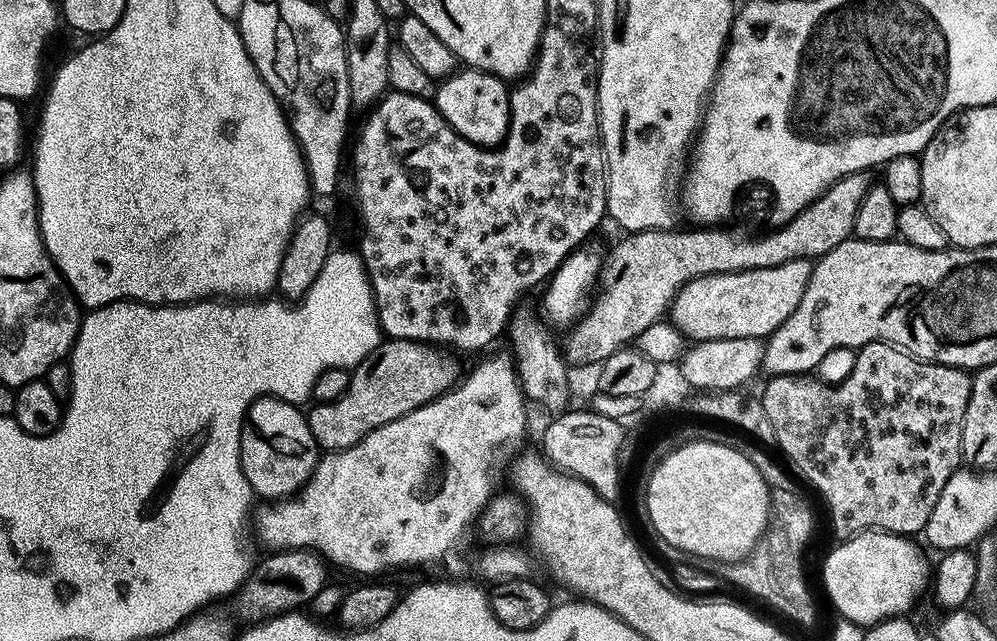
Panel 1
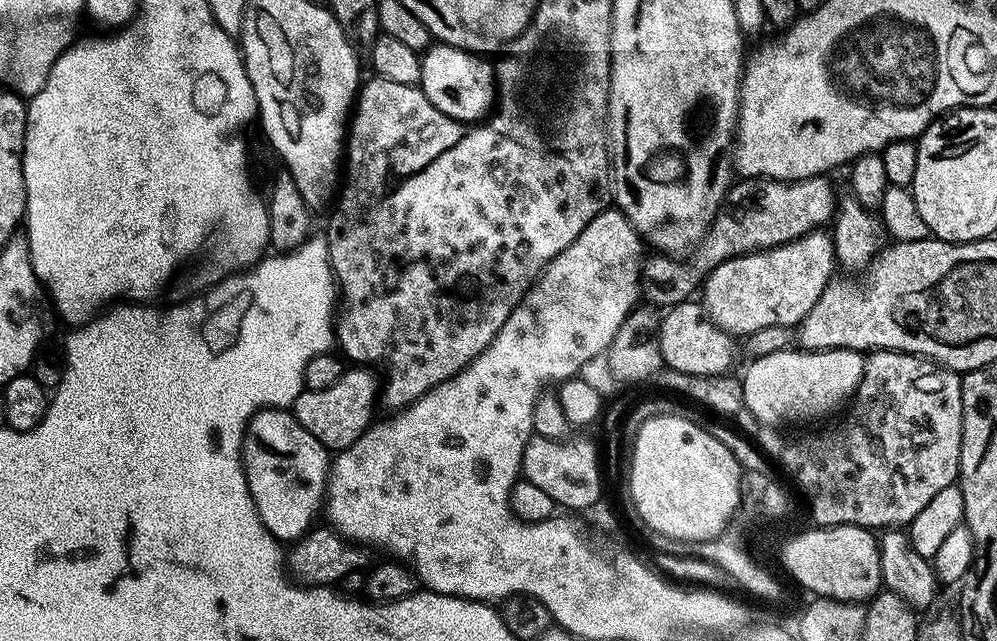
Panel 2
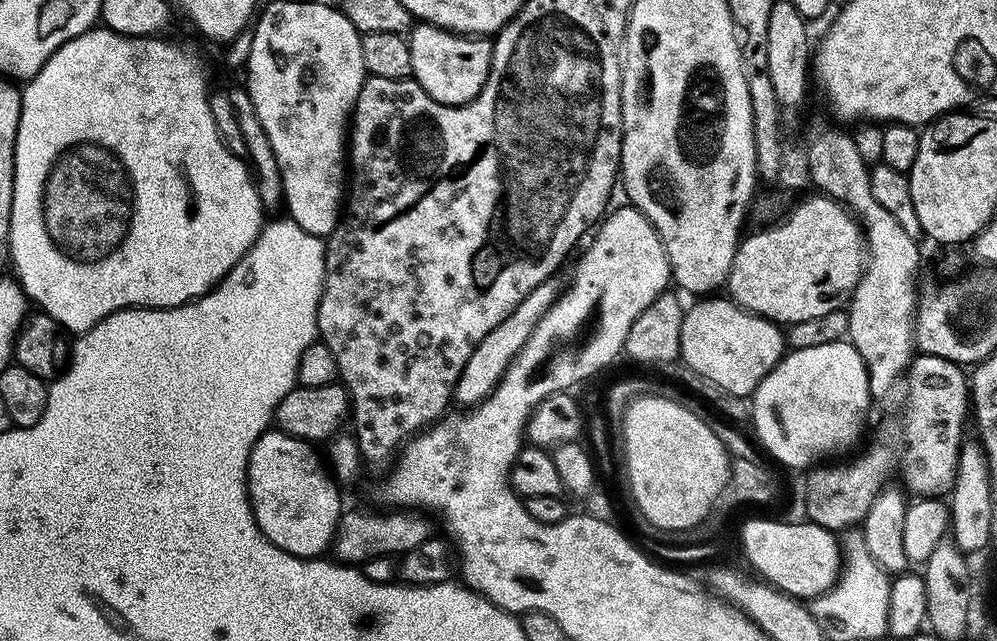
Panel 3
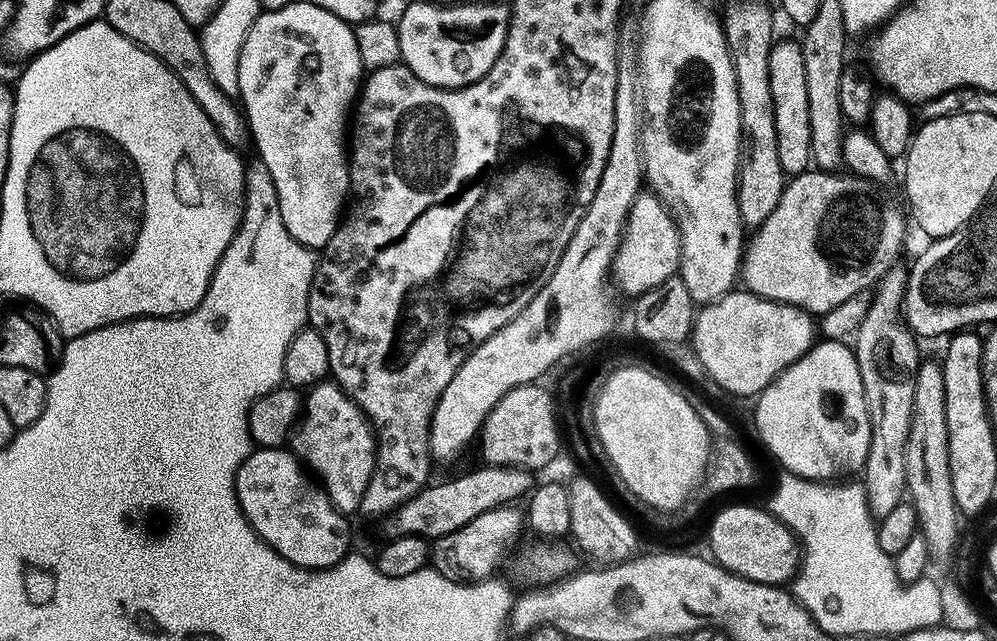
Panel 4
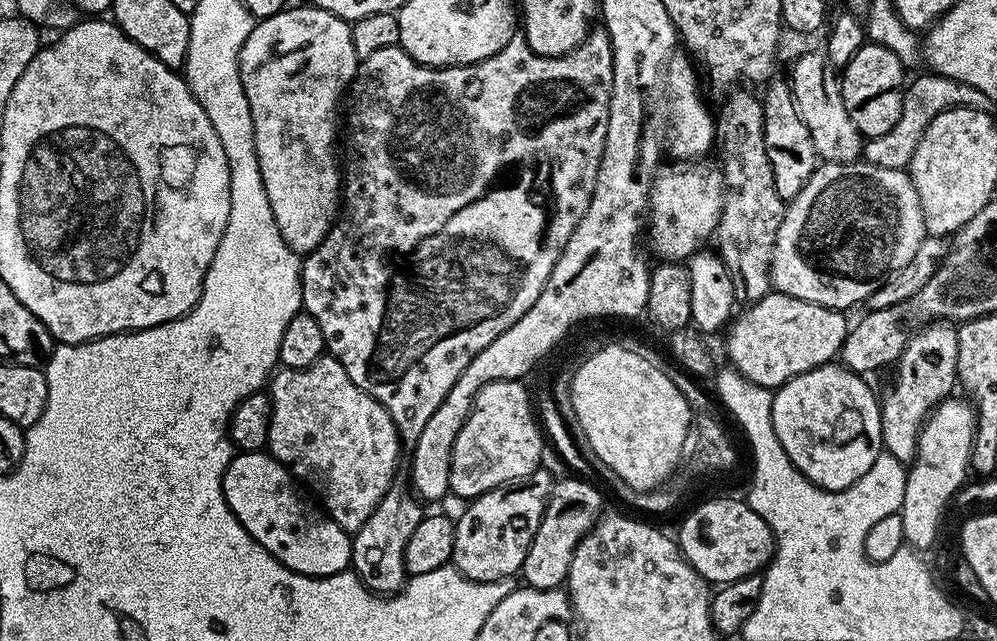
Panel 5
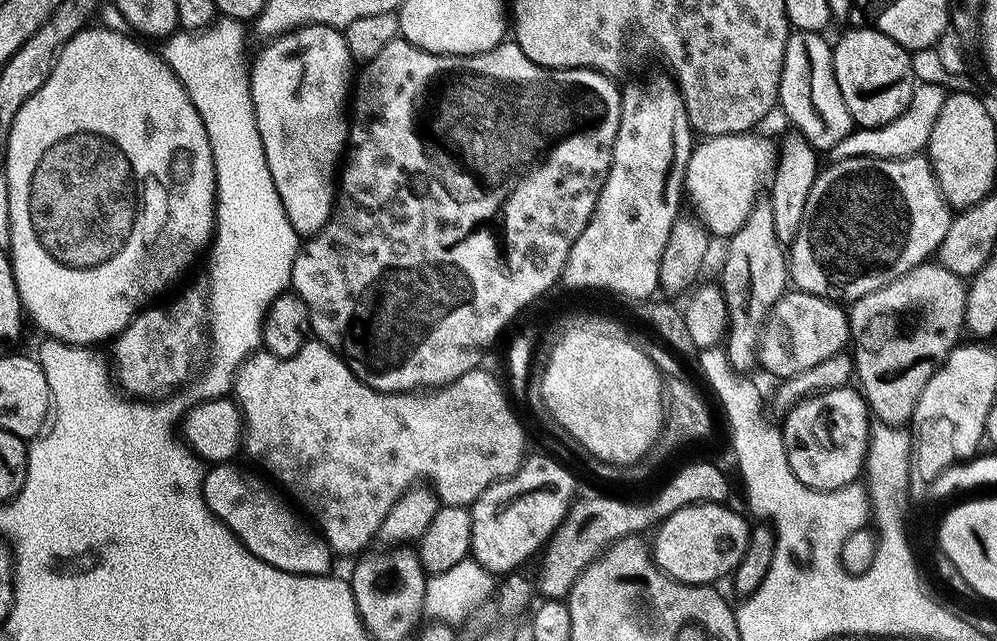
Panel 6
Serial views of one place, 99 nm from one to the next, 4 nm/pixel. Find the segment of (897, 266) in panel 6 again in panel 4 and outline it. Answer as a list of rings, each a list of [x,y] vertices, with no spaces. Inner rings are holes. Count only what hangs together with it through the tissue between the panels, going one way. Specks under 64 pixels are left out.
[[[809,170],[800,173],[799,176],[791,177],[785,183],[782,198],[778,198],[778,206],[774,206],[774,214],[770,214],[770,218],[766,218],[766,222],[755,231],[753,236],[756,237],[753,240],[751,237],[747,241],[746,251],[742,256],[742,284],[745,289],[763,299],[772,300],[774,303],[788,304],[790,307],[799,308],[809,314],[823,314],[841,305],[842,302],[846,302],[848,298],[853,297],[859,291],[871,289],[901,259],[899,256],[900,251],[904,248],[905,209],[903,207],[900,209],[890,197],[884,196],[885,189],[881,185],[874,184],[870,180],[864,180],[861,176],[840,175],[839,171]]]

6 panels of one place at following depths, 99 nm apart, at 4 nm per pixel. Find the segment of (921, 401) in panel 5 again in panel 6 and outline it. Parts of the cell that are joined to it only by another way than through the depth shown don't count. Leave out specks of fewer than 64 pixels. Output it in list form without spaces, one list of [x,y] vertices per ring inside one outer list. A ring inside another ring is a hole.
[[[925,262],[912,268],[906,274],[902,274],[898,278],[894,278],[886,286],[882,286],[878,290],[874,290],[870,294],[861,296],[859,300],[851,305],[850,311],[847,313],[848,327],[850,329],[851,339],[856,340],[856,352],[854,351],[854,376],[858,383],[859,391],[864,397],[864,403],[868,406],[868,411],[881,424],[904,426],[912,419],[912,411],[916,409],[918,398],[922,394],[922,390],[926,390],[926,382],[930,382],[930,378],[936,369],[943,364],[944,359],[951,354],[953,348],[957,347],[958,341],[961,339],[960,332],[965,331],[964,311],[966,310],[968,289],[965,281],[959,276],[955,276],[950,270],[946,270],[939,262]]]

